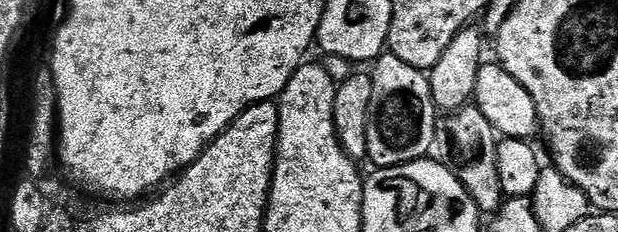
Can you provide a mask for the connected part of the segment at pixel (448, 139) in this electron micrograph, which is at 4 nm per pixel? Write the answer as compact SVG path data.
M468 106L442 117L441 144L447 147L446 159L483 214L497 213L505 201L501 178L498 176L499 143L494 126L489 118L485 118L485 114L481 114L479 108Z

